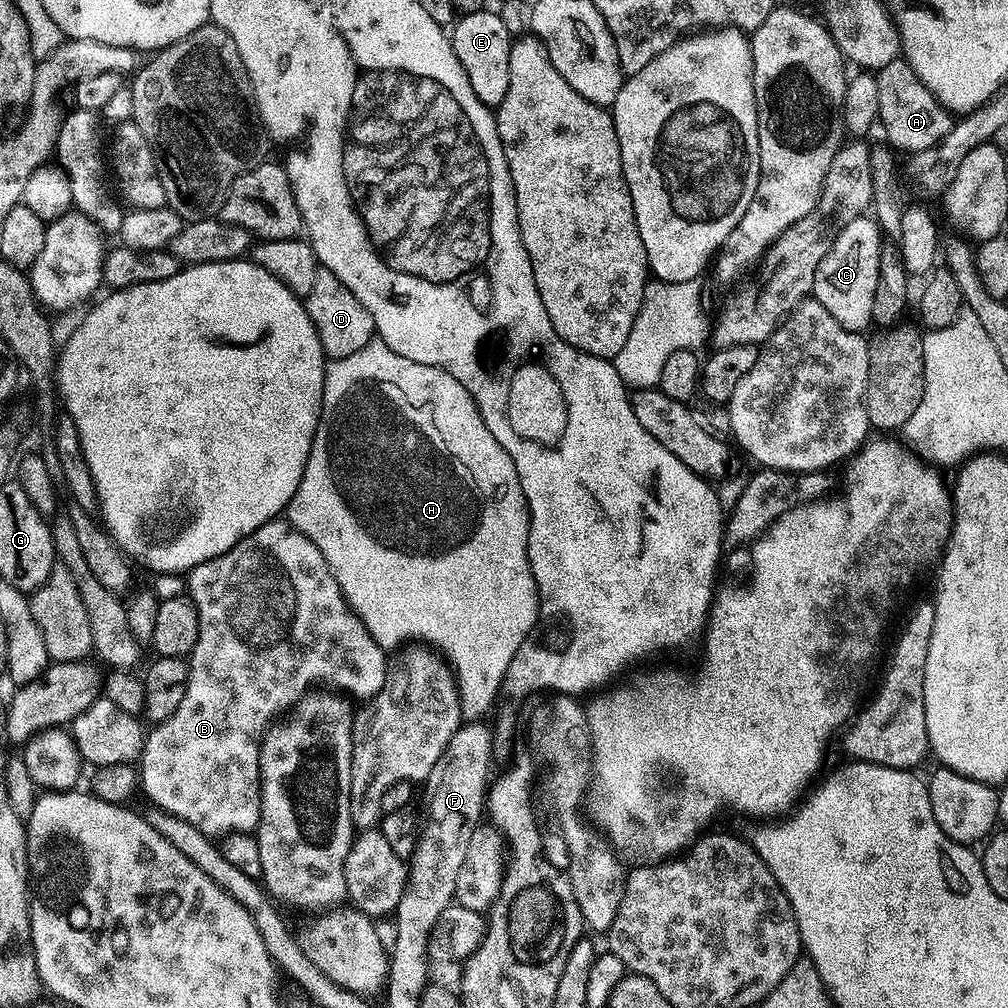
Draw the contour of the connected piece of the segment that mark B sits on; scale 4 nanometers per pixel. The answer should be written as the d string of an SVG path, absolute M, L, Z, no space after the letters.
M284 518L266 522L261 528L254 530L246 538L242 538L226 554L215 556L212 560L202 562L197 568L191 569L186 576L186 592L198 612L198 638L188 660L186 694L182 694L182 702L178 702L178 710L174 710L170 718L159 721L153 727L156 729L153 732L151 729L145 735L144 748L140 751L138 761L138 784L142 792L153 800L152 804L157 809L193 824L206 837L248 834L260 823L260 742L264 739L264 732L268 729L268 725L273 723L274 717L291 709L292 705L297 704L305 696L310 686L319 685L316 684L319 680L324 683L321 685L341 690L352 698L355 696L375 697L384 685L384 677L390 671L389 665L387 663L384 665L386 652L378 646L378 642L374 642L370 630L366 630L364 623L348 605L334 574L328 569L322 550L318 550L318 546L314 546L310 538L303 536Z

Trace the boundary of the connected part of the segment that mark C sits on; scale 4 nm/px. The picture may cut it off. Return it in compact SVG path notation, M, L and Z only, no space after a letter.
M865 214L854 218L838 234L838 238L830 246L826 258L818 262L818 274L814 274L814 286L811 295L838 321L851 332L863 333L864 327L872 324L874 310L874 294L880 281L880 228Z

